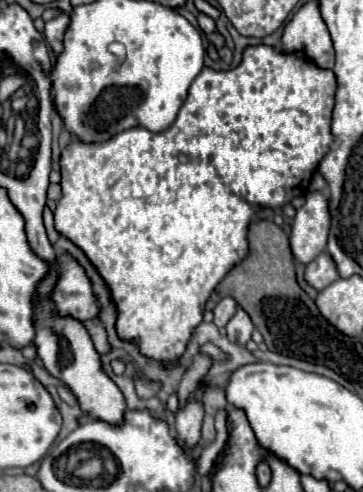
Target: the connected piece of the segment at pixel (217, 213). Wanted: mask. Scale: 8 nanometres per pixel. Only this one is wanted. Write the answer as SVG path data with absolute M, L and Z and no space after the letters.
M250 45L244 49L242 61L236 69L214 71L210 67L204 67L200 71L200 75L190 85L188 97L180 107L176 121L166 131L152 133L144 127L132 127L102 143L82 143L78 137L72 137L72 141L60 153L62 199L58 201L58 207L54 211L54 223L60 235L68 237L88 255L88 259L98 267L100 275L112 289L112 297L118 305L116 331L122 339L134 339L146 357L154 357L166 365L174 363L176 357L184 353L192 331L202 321L202 311L210 293L224 279L224 275L248 255L248 225L254 217L254 207L276 209L290 203L298 193L304 193L308 189L318 163L332 145L330 121L334 95L336 75L332 69L320 69L304 53L282 53L280 49L270 45Z

